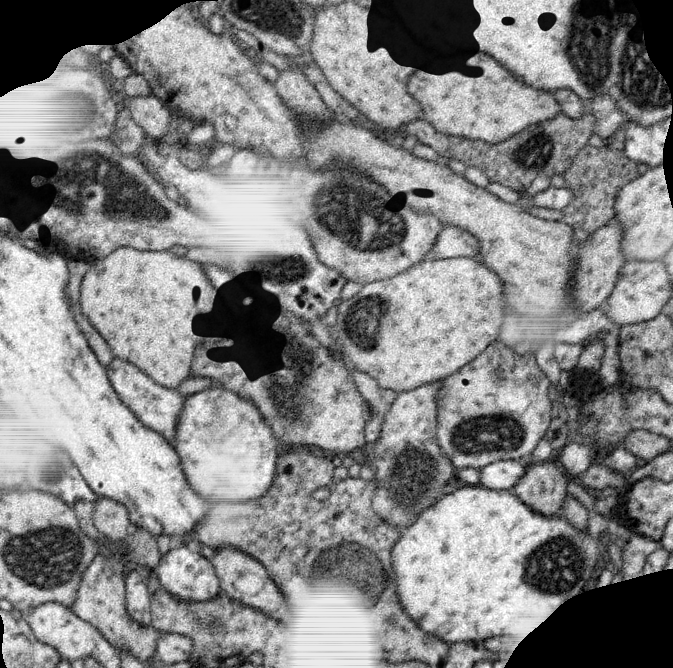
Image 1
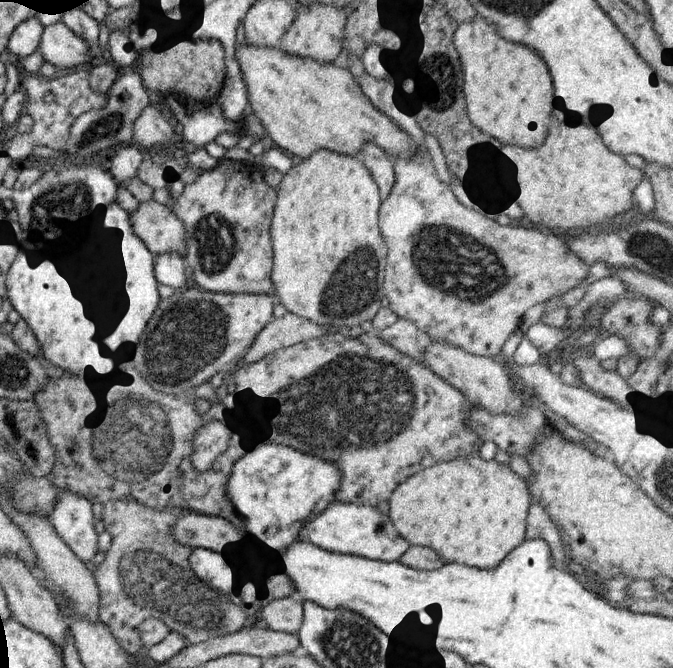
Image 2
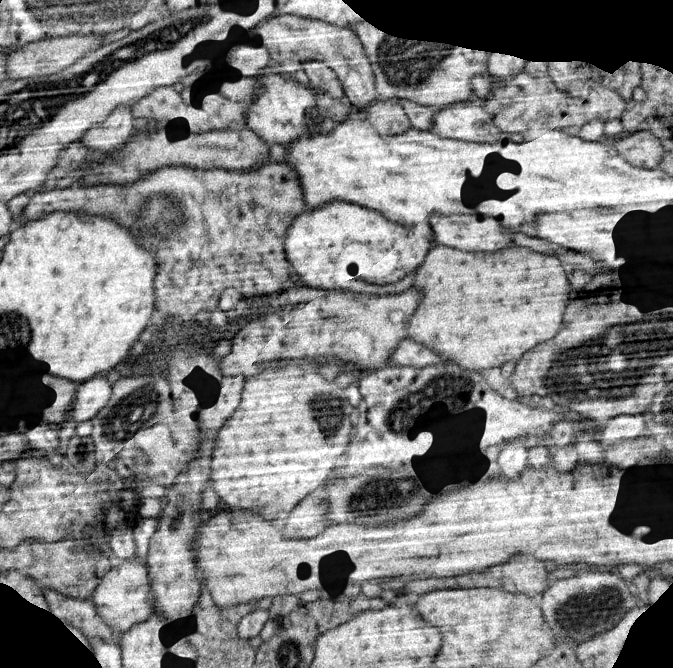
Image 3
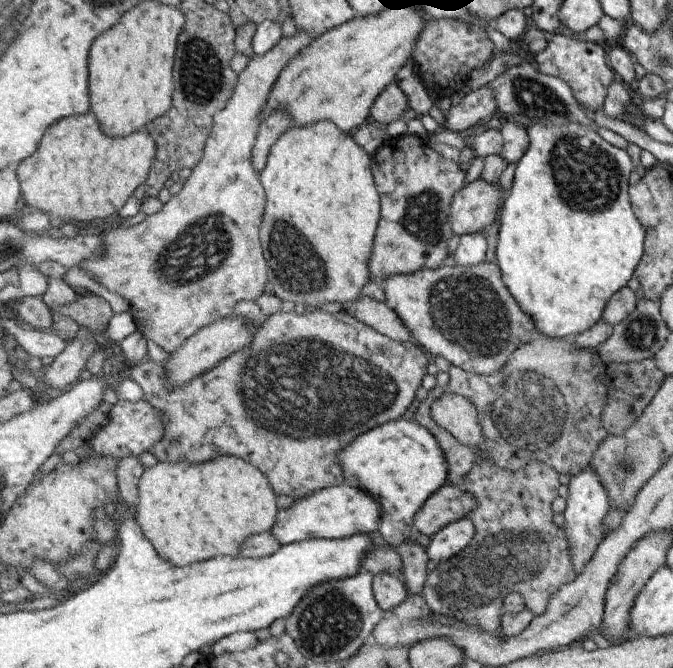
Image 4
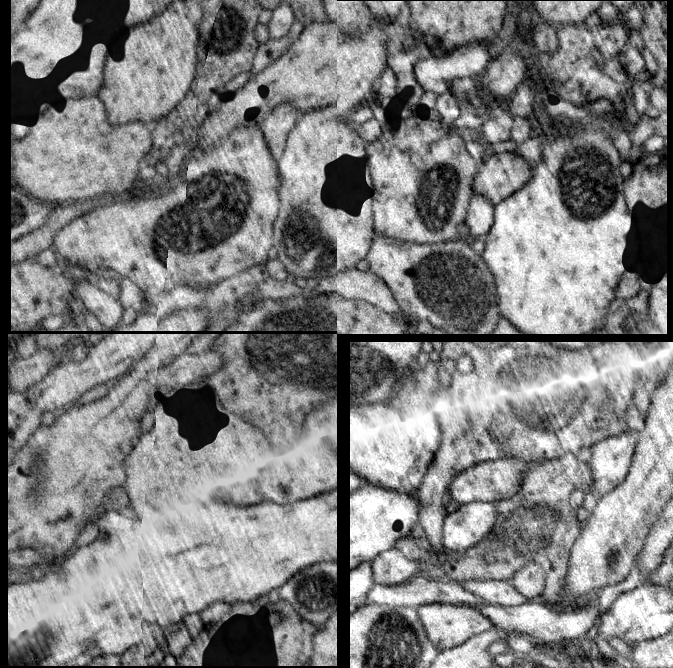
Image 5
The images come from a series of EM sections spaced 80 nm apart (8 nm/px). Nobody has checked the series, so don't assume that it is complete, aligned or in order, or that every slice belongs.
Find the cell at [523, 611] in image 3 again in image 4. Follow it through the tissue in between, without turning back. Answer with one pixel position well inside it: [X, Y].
[78, 176]

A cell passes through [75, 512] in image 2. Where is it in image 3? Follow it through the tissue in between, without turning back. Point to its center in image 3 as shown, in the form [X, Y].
[116, 127]

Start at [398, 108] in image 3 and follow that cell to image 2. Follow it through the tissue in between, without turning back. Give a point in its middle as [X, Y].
[283, 615]

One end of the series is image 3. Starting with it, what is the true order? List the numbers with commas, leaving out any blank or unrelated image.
3, 1, 5, 2, 4

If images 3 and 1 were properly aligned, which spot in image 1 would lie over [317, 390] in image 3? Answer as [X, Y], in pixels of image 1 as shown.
[351, 346]

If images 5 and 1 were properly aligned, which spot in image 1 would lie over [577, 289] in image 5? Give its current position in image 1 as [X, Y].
[464, 594]

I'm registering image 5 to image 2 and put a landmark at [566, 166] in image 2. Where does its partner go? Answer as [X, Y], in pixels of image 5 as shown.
[91, 134]

